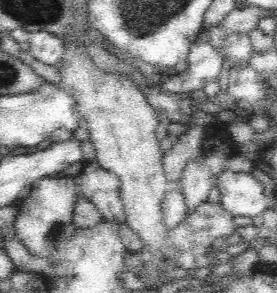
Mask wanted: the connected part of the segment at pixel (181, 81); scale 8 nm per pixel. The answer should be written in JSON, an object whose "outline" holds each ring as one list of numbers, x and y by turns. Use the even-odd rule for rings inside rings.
{"outline":[[203,29,199,36,194,40,192,47,188,52,186,62,187,68,182,72,176,72,167,80,161,80,158,87,163,92,175,93,184,96,194,90,203,89,205,84,210,80,218,80,221,68,223,66,223,55,218,49,215,49,208,40,207,30]]}

